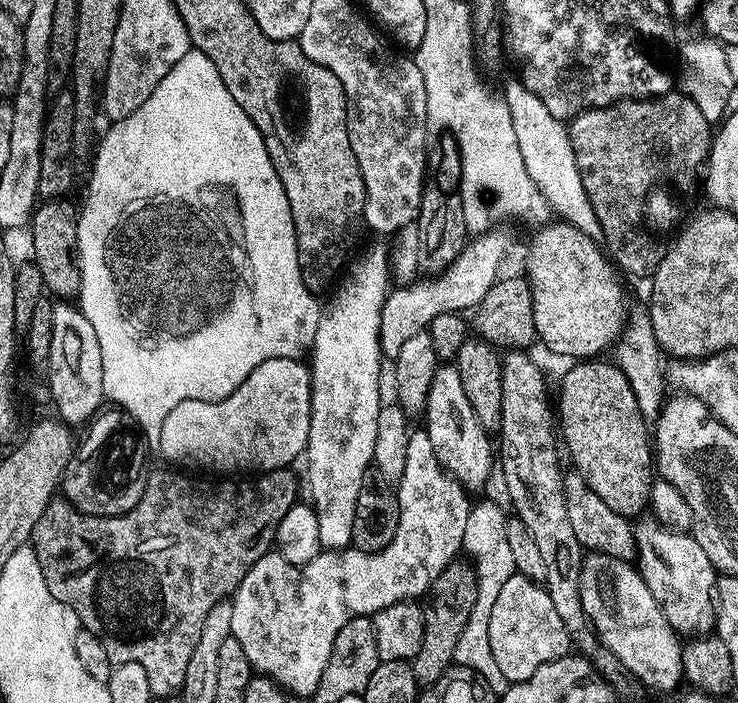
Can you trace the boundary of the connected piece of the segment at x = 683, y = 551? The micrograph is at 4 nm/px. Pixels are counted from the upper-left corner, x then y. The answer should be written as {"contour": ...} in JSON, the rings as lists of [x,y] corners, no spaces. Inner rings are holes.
{"contour":[[[659,531],[636,532],[636,556],[641,562],[638,570],[650,586],[650,594],[666,614],[666,622],[681,637],[711,633],[716,626],[716,567],[688,532]]]}

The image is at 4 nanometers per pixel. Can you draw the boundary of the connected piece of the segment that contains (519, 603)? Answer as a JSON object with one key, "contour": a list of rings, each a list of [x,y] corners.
{"contour":[[[519,574],[506,578],[494,607],[490,609],[490,650],[509,682],[530,678],[538,666],[569,655],[573,644],[567,624],[554,610],[543,583]]]}

